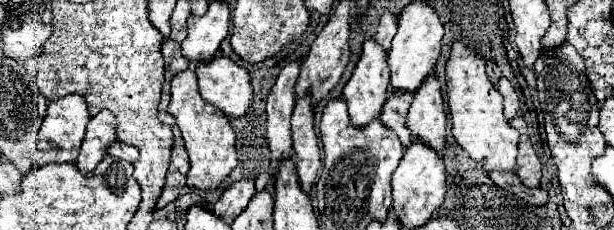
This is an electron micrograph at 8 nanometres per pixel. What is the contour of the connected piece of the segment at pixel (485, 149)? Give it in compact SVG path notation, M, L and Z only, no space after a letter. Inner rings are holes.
M461 42L453 44L447 62L447 102L451 112L451 132L455 142L485 170L515 172L517 170L517 142L519 132L509 126L503 116L503 98L493 88L485 74L485 62L477 58Z

